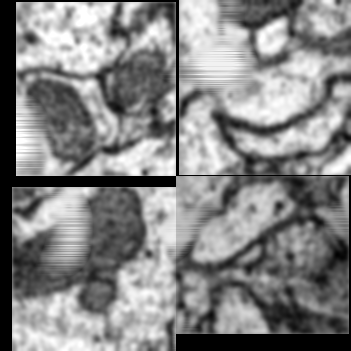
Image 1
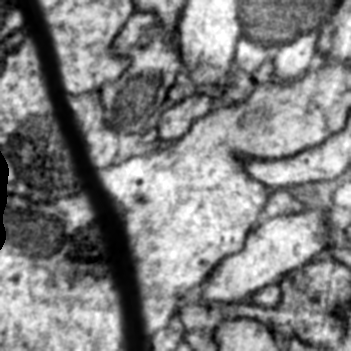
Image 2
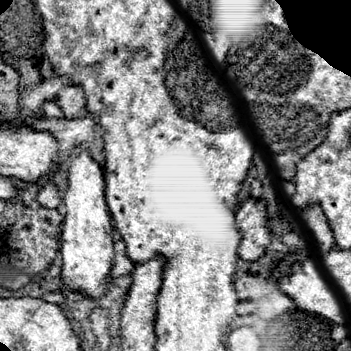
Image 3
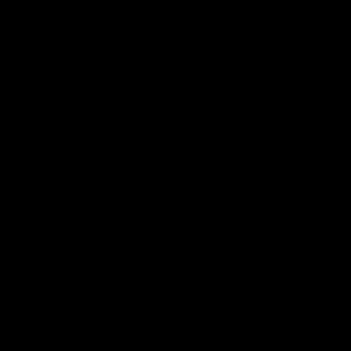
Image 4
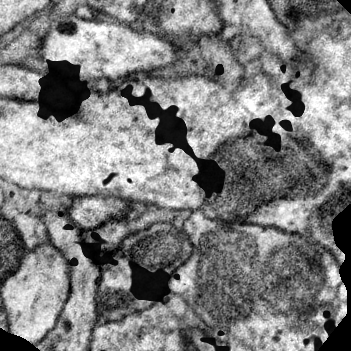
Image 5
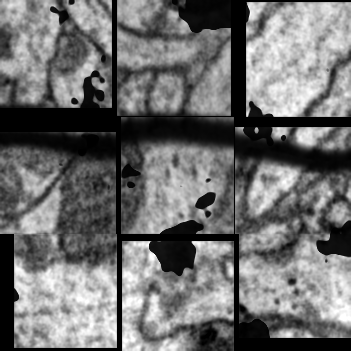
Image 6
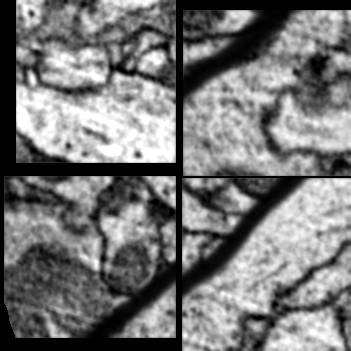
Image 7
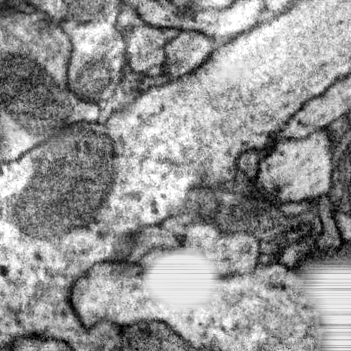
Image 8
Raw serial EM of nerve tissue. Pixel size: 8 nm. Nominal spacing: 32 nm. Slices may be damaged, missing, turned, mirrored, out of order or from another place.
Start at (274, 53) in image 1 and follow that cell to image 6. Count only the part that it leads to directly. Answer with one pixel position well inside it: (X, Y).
(254, 9)

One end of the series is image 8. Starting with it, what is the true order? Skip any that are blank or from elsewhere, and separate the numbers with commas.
8, 7, 6, 5, 3, 2, 1

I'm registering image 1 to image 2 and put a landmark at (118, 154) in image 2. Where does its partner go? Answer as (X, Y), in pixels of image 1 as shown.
(124, 136)

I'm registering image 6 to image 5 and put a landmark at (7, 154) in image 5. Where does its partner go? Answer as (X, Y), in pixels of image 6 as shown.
(273, 56)

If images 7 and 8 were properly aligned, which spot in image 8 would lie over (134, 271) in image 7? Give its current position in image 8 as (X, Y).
(99, 79)

